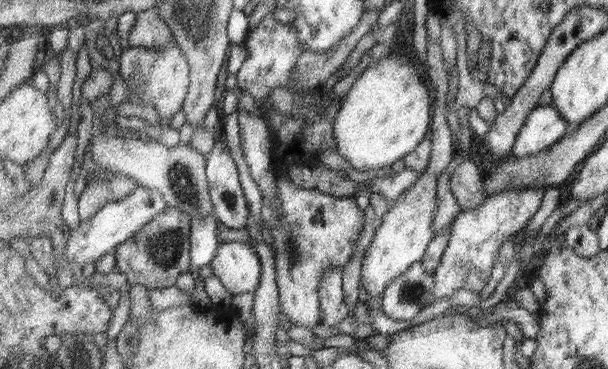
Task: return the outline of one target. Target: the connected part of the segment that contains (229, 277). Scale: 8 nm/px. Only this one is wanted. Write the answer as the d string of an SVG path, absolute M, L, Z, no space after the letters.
M224 242L211 262L212 274L232 293L256 292L262 278L262 259L254 246L244 242Z

